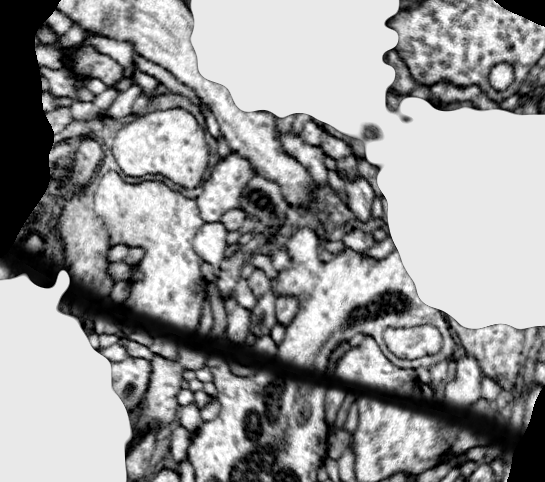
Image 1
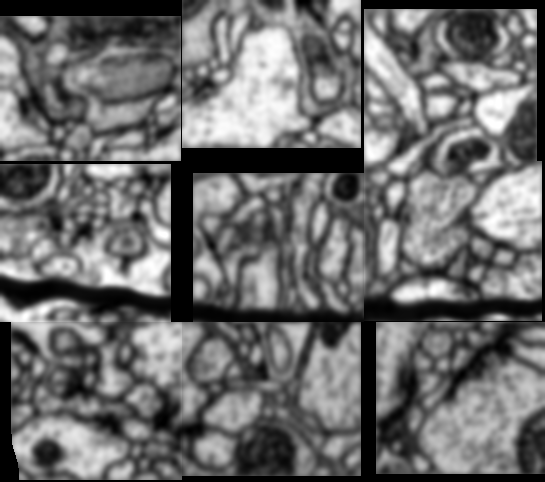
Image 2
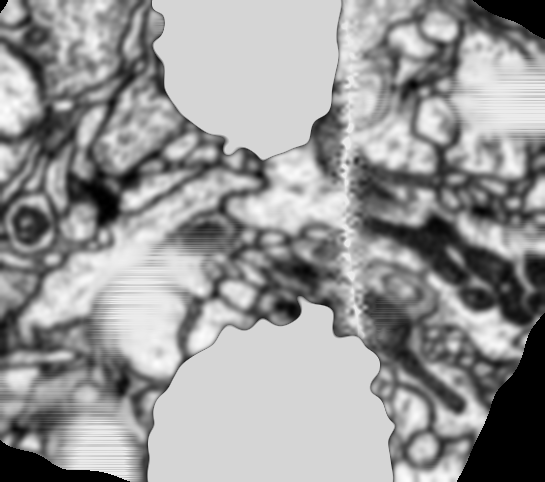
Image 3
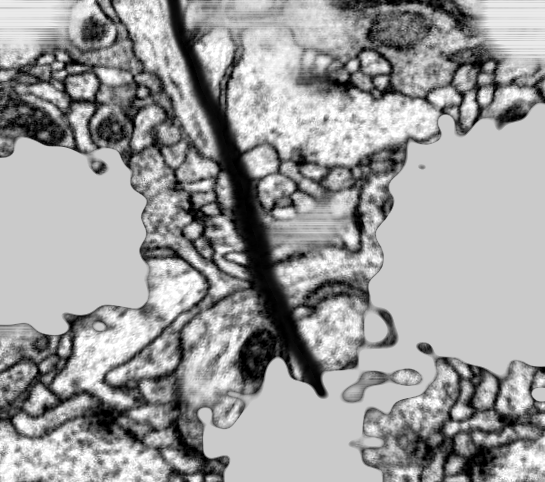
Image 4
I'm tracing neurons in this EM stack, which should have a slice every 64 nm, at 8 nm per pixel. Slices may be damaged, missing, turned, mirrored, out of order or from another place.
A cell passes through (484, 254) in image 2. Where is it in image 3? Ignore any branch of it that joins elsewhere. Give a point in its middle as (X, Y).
(55, 180)

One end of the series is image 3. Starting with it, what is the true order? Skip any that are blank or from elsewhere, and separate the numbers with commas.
3, 1, 4, 2

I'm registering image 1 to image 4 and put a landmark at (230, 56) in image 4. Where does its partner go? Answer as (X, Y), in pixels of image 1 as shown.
(137, 168)

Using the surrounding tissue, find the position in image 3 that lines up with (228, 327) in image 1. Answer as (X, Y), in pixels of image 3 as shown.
(333, 285)

